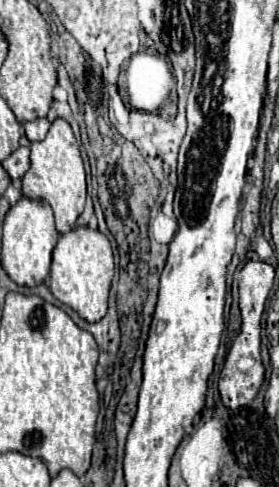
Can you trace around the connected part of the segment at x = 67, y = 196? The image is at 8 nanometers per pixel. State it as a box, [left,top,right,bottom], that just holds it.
[22,118,87,234]

